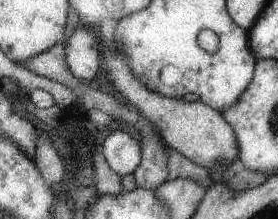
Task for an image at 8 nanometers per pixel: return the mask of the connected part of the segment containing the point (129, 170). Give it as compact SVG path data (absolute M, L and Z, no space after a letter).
M112 128L111 133L101 141L101 152L111 172L120 179L132 174L140 165L140 147L137 141L119 128Z

